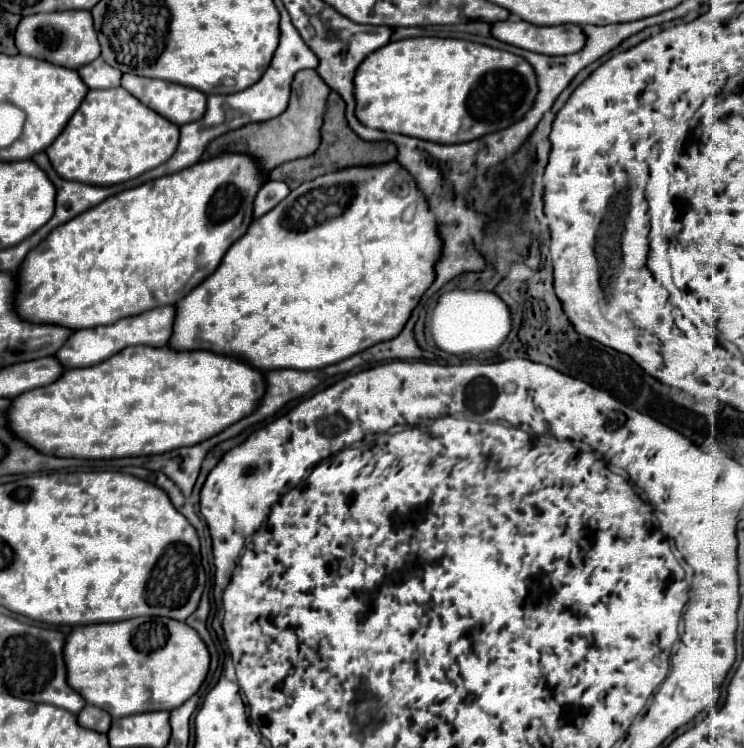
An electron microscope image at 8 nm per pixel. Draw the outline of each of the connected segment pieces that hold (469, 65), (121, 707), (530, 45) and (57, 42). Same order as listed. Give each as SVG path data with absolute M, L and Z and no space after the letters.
M413 37L369 53L355 73L355 117L365 127L433 143L465 143L517 123L533 105L537 79L531 65L509 51L463 39Z
M133 617L115 623L77 625L65 639L67 683L95 707L103 707L111 717L133 715L139 711L171 711L195 695L209 671L209 651L199 633L187 623L167 617Z
M507 19L507 21L497 21L495 25L491 25L491 35L507 45L515 45L533 53L543 53L543 55L567 55L567 53L575 53L585 45L585 35L581 31L579 25L555 25L555 26L539 26L529 25L527 21L515 21L515 19Z
M61 11L23 17L15 29L15 47L19 49L19 55L45 59L47 63L67 69L79 69L99 57L99 43L89 11Z

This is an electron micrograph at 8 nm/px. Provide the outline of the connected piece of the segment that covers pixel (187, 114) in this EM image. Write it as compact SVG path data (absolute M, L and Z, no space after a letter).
M123 75L121 87L137 97L145 107L157 111L175 125L187 125L201 119L205 113L205 95L191 87L167 83L161 79L143 79L137 75Z

